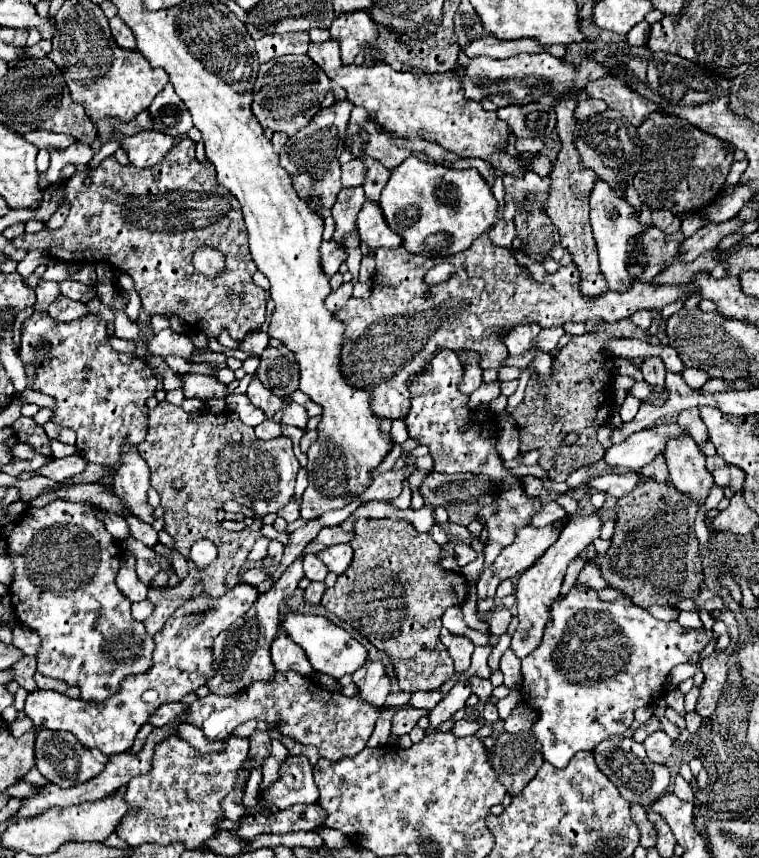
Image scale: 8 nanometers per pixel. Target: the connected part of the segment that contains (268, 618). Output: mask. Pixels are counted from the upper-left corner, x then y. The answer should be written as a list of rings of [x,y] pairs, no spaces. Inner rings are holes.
[[[296,558],[286,572],[278,578],[276,586],[262,594],[258,602],[242,616],[238,618],[228,630],[224,630],[220,636],[216,636],[214,642],[214,658],[216,658],[216,678],[208,684],[208,688],[214,694],[232,694],[236,690],[242,690],[244,686],[256,682],[256,680],[272,680],[272,674],[276,672],[268,654],[268,646],[272,644],[272,638],[276,636],[276,630],[280,628],[280,612],[278,606],[284,596],[290,596],[296,588],[300,578],[304,576],[302,570],[302,558]]]

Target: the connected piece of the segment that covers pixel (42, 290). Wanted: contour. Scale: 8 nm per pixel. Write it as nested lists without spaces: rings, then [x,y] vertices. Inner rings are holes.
[[[38,282],[36,290],[36,304],[34,304],[34,312],[46,312],[48,306],[56,300],[56,296],[60,294],[58,290],[58,282]]]

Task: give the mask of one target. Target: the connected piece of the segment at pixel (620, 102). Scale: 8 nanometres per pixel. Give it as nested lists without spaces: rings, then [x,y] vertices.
[[[614,76],[590,80],[586,84],[584,92],[588,98],[600,98],[612,110],[622,112],[622,116],[628,118],[628,122],[632,126],[640,126],[640,122],[644,122],[644,118],[648,118],[652,112],[660,110],[654,102],[640,98],[640,94],[636,94],[634,90],[628,90],[628,86],[624,86],[624,82],[620,82]]]

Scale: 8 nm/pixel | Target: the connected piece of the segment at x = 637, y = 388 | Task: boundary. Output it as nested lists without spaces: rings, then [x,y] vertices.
[[[640,380],[640,382],[636,382],[632,388],[630,388],[630,392],[638,398],[638,400],[646,400],[650,394],[652,394],[652,386],[648,384],[648,382],[644,382],[644,380]]]

